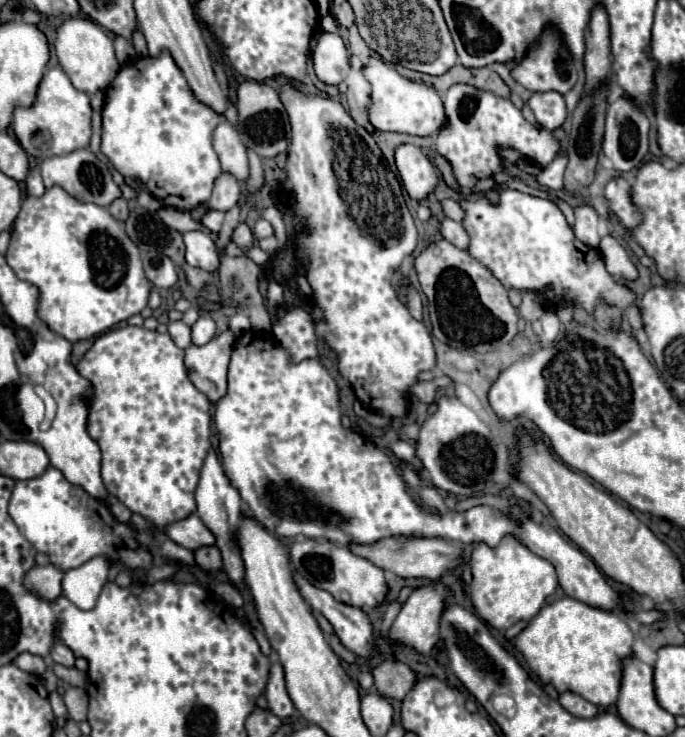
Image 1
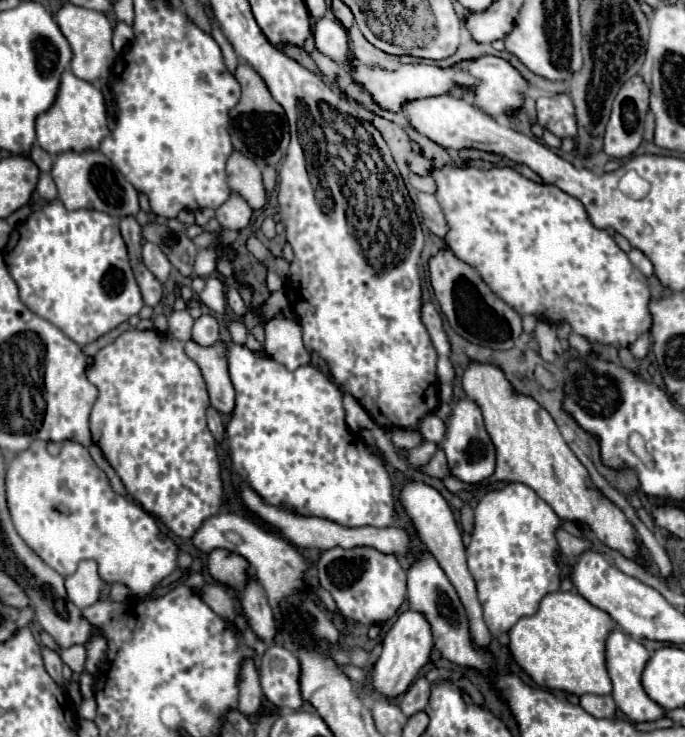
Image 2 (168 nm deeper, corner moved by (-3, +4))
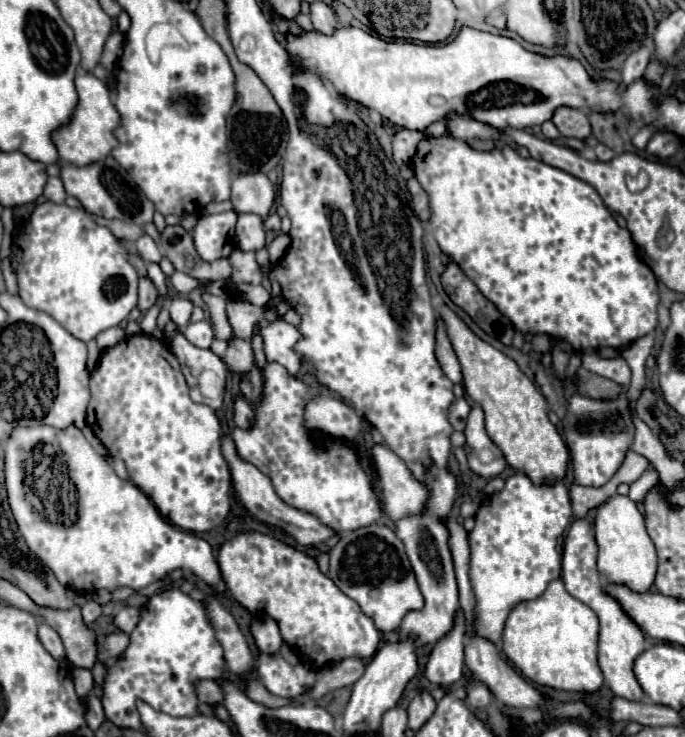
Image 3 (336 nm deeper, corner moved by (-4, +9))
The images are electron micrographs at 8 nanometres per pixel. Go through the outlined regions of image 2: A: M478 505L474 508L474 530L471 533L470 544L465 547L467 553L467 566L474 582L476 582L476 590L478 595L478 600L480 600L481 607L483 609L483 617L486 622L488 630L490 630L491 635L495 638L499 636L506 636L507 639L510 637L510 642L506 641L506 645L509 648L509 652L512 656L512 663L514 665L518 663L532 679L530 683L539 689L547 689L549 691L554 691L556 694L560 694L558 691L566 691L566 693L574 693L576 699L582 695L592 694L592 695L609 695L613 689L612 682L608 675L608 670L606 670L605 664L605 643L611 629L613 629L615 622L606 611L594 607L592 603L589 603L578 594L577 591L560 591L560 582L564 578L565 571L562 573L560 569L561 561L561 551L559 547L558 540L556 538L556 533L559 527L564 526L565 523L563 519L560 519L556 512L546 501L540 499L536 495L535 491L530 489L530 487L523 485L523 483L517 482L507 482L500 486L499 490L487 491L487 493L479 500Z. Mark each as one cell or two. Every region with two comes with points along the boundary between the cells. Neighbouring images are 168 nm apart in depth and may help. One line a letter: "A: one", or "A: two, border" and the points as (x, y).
A: two, border (559, 590), (548, 592), (537, 609), (521, 617), (507, 635)

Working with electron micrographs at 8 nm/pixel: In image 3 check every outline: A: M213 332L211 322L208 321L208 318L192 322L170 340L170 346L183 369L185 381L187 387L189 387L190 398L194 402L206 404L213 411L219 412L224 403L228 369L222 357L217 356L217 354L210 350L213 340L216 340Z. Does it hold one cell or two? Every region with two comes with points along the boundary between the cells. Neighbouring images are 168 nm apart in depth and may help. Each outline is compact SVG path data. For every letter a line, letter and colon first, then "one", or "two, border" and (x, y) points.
A: two, border (180, 330), (195, 345), (209, 349)

